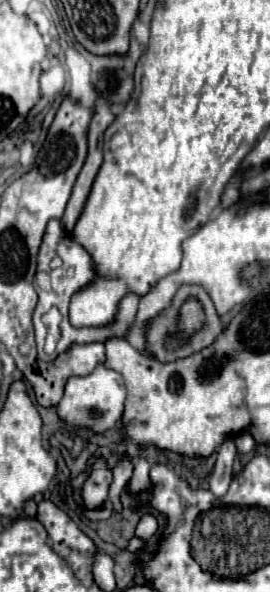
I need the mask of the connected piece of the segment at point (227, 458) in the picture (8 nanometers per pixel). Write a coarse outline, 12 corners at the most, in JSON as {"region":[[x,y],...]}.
{"region":[[227,439],[217,455],[209,489],[223,497],[233,479],[237,455],[233,439]]}

